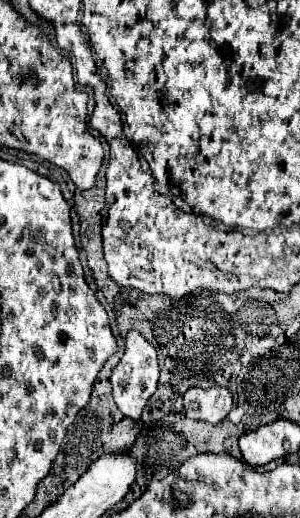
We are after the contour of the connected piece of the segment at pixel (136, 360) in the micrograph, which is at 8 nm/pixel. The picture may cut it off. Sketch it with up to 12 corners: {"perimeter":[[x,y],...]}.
{"perimeter":[[138,332],[112,370],[112,398],[136,420],[156,392],[154,346]]}

